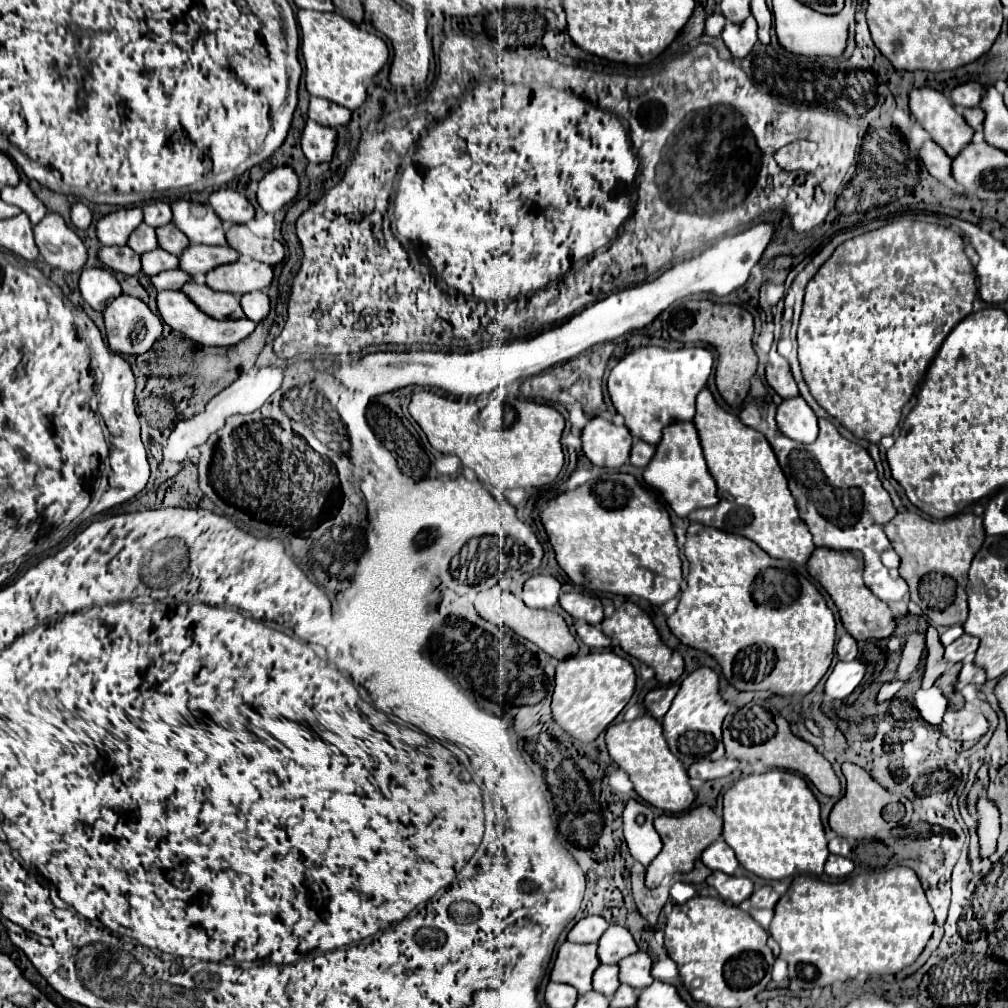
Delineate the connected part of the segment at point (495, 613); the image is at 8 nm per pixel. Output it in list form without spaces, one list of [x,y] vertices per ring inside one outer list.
[[[498,587],[482,591],[476,599],[476,607],[478,607],[476,611],[482,617],[486,617],[490,621],[494,621],[494,617],[500,619],[514,633],[518,633],[520,637],[536,643],[542,651],[546,651],[548,655],[552,655],[556,659],[566,659],[566,657],[572,657],[572,655],[578,653],[578,643],[572,637],[572,633],[570,633],[566,621],[562,619],[562,615],[552,613],[552,611],[544,611],[544,609],[530,609],[522,599],[514,597],[510,591],[502,591]]]

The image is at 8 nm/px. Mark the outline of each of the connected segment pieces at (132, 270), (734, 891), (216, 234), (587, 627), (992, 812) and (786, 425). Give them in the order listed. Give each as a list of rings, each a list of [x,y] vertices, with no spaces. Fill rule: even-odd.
[[[128,245],[124,247],[102,247],[98,253],[104,267],[112,271],[120,271],[124,275],[138,275],[140,273],[140,255],[132,251]]]
[[[714,871],[708,879],[706,879],[708,885],[712,885],[718,895],[724,899],[724,901],[730,901],[734,905],[740,905],[744,899],[748,899],[752,895],[752,881],[748,877],[736,877],[736,875],[726,875],[722,871]]]
[[[176,201],[172,203],[174,225],[188,235],[190,243],[202,245],[226,245],[226,235],[222,229],[222,219],[208,207],[208,203],[196,201]]]
[[[582,623],[578,629],[578,637],[588,645],[588,647],[596,647],[596,649],[604,649],[610,645],[610,639],[600,631],[600,627],[590,625],[590,623]]]
[[[986,797],[978,799],[978,837],[982,857],[990,857],[996,849],[996,837],[1000,831],[1000,813]]]
[[[802,397],[784,399],[778,405],[776,421],[780,431],[800,443],[812,443],[818,437],[818,419]]]

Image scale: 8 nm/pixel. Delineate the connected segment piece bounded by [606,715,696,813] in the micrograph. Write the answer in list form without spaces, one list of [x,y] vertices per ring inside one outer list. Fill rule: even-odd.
[[[644,715],[630,723],[622,721],[622,723],[610,725],[606,729],[606,747],[612,761],[618,763],[628,773],[634,785],[634,791],[646,803],[670,813],[682,813],[690,809],[690,805],[696,799],[696,793],[688,783],[686,769],[666,747],[666,739],[662,735],[662,723],[658,719]]]

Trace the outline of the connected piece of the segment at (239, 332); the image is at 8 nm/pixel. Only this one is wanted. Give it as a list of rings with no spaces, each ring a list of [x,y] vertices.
[[[160,291],[158,293],[158,311],[162,315],[162,319],[176,331],[184,333],[188,339],[198,341],[202,345],[212,345],[212,347],[228,347],[228,345],[236,345],[242,339],[246,339],[254,329],[256,323],[252,323],[250,319],[240,319],[240,321],[218,321],[210,315],[206,315],[204,311],[200,311],[192,301],[186,299],[186,295],[182,291]]]

